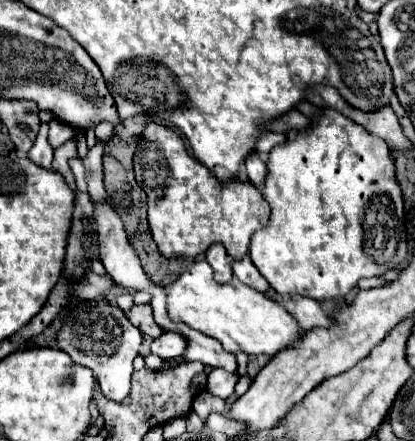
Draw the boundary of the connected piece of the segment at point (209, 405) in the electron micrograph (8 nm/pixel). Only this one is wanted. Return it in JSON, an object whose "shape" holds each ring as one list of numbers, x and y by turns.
{"shape":[[199,392,193,400,193,412,197,412,203,422,207,422,207,416,211,412,223,412,225,410,225,400,209,396,209,392]]}

